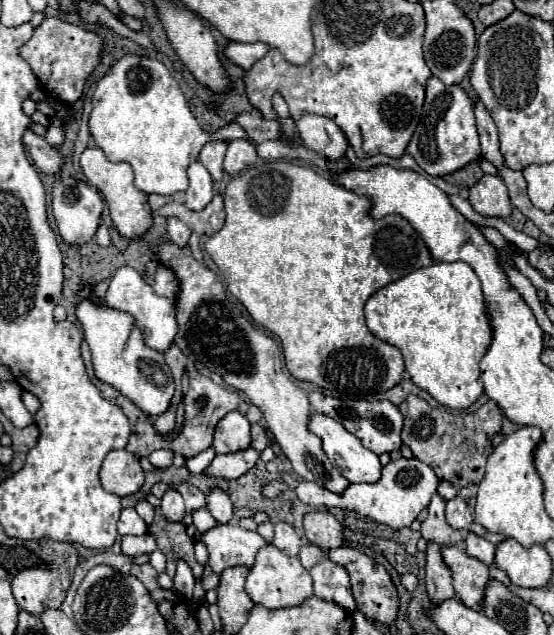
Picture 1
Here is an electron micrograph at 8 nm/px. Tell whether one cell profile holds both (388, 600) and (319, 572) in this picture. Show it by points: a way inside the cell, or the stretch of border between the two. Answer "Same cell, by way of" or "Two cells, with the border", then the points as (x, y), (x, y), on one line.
Two cells, with the border (327, 558), (338, 565), (342, 565), (348, 571), (357, 610)

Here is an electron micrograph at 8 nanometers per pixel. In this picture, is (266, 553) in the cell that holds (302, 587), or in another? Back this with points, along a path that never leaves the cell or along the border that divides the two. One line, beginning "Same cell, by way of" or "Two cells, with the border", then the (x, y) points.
Same cell, by way of (285, 568)

